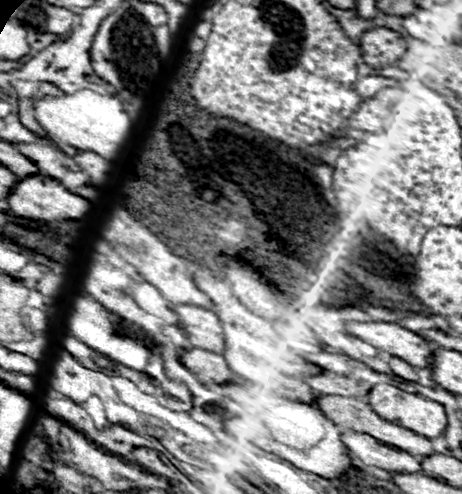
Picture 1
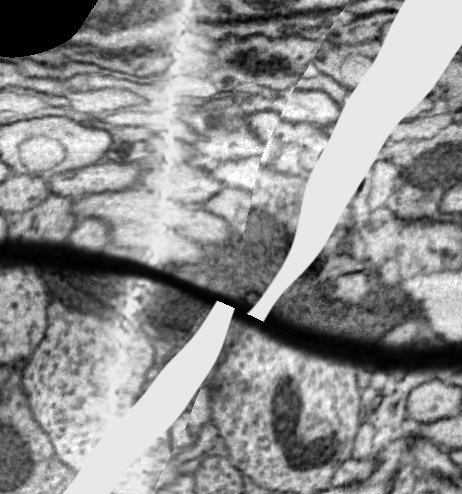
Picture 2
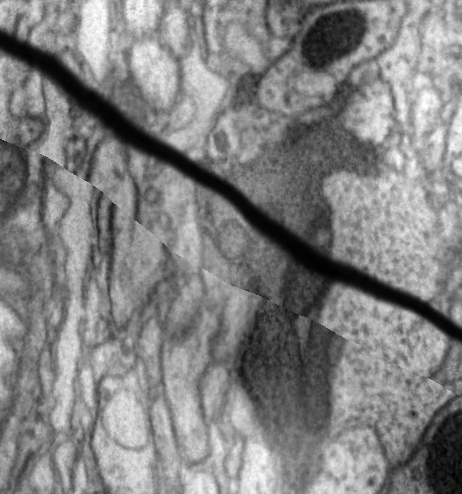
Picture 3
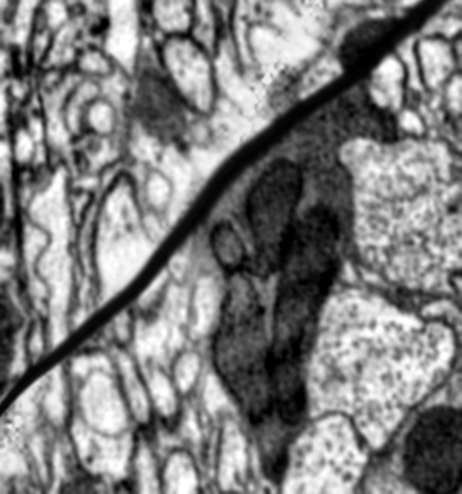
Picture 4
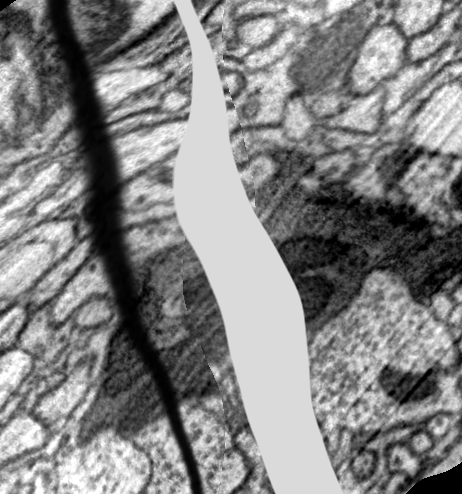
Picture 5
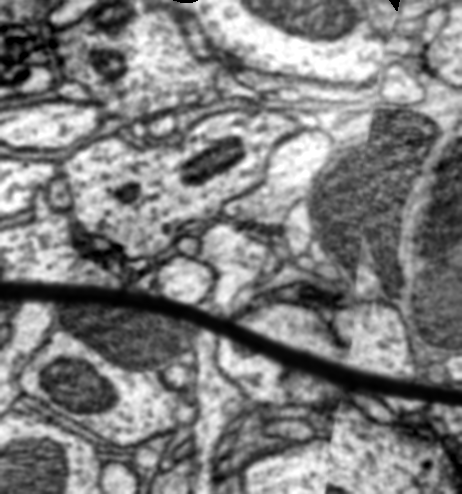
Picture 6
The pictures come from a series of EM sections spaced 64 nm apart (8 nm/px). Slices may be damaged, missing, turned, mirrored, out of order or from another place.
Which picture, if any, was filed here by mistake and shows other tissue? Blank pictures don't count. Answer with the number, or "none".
6

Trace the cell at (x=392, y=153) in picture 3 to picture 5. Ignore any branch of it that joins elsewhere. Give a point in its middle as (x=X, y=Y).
(x=442, y=306)

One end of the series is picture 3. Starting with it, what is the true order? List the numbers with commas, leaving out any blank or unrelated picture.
3, 4, 5, 1, 2

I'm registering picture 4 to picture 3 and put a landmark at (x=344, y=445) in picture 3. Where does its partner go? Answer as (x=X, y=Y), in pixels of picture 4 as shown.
(x=321, y=440)

